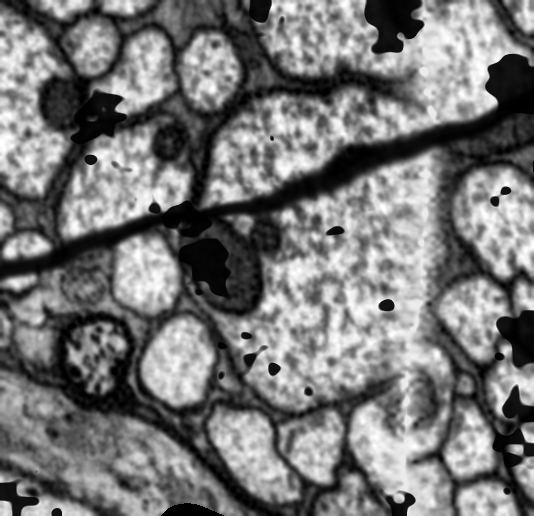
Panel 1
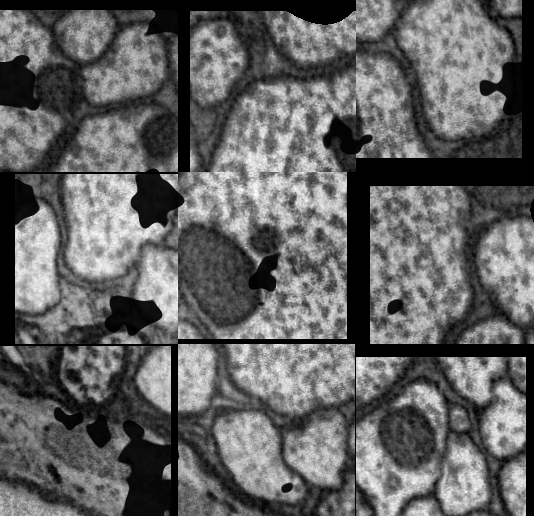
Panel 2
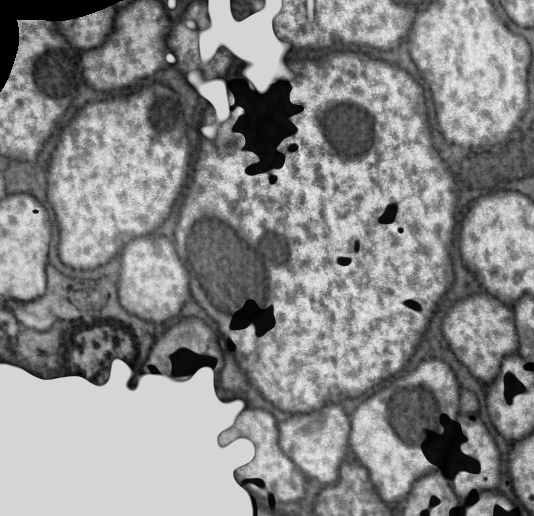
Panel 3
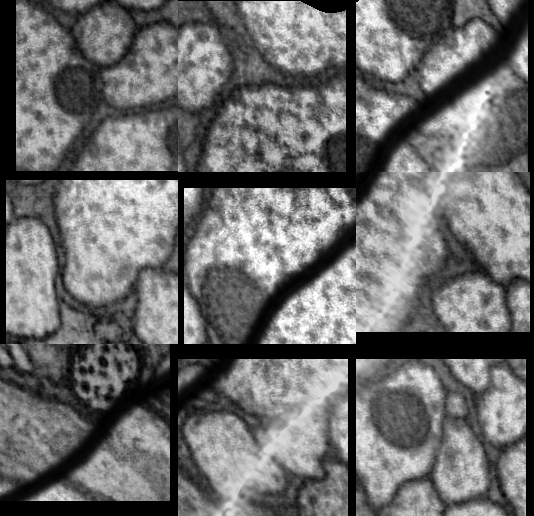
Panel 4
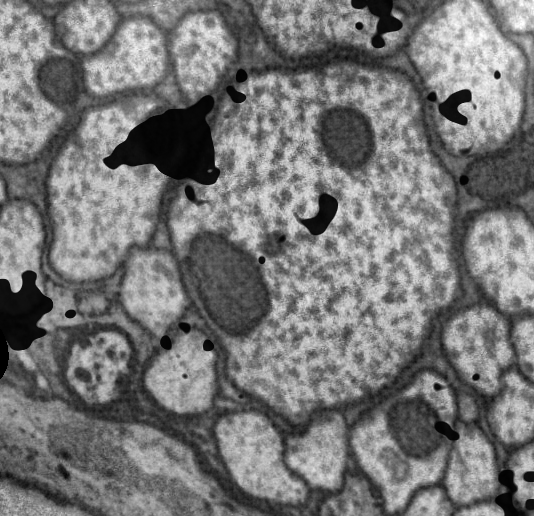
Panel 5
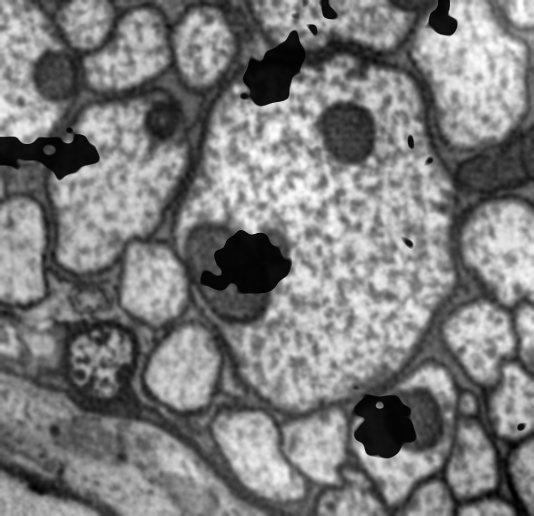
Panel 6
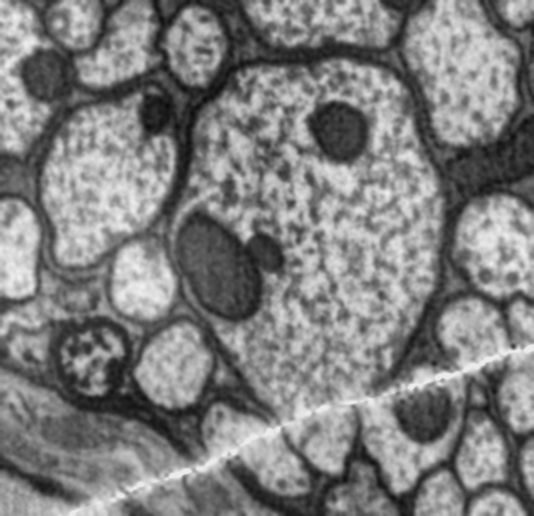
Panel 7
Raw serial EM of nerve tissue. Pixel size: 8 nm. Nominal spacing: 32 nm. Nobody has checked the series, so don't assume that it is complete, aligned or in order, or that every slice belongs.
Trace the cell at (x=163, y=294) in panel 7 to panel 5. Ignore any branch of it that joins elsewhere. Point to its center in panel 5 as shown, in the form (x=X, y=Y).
(x=153, y=292)

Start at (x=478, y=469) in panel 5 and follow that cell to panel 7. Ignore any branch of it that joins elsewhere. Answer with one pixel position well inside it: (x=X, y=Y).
(x=483, y=455)

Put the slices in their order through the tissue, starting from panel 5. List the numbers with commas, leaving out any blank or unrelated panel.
5, 2, 4, 6, 1, 3, 7

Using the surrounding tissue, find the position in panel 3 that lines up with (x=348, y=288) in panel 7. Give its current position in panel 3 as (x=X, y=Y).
(x=357, y=285)

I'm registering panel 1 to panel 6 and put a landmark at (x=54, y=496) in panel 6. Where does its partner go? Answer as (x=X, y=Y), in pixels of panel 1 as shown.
(x=51, y=497)

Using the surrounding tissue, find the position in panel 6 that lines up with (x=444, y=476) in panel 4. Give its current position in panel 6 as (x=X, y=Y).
(x=455, y=476)

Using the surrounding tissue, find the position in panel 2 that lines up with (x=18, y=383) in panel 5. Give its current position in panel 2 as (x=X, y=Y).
(x=10, y=384)

